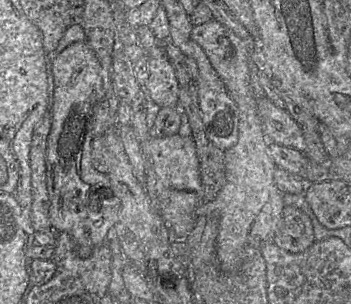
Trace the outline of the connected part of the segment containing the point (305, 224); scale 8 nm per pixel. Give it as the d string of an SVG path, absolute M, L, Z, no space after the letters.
M285 206L274 242L288 252L301 253L307 250L314 241L311 218L295 206Z

